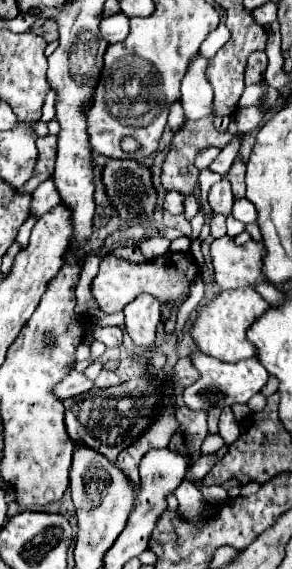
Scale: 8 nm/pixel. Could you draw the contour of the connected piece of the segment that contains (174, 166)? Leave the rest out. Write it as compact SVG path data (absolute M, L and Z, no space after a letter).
M207 115L203 119L197 119L197 121L187 121L185 127L173 137L171 141L171 147L169 147L169 155L163 163L163 185L165 189L173 189L173 191L181 191L187 195L187 201L185 201L185 217L187 221L191 221L197 213L199 213L199 205L197 205L197 199L195 199L194 190L198 184L198 177L200 171L195 167L195 158L199 151L205 149L207 145L217 145L217 147L225 147L229 143L229 139L232 139L234 136L229 132L221 132L215 129L213 125L213 119L215 115Z

